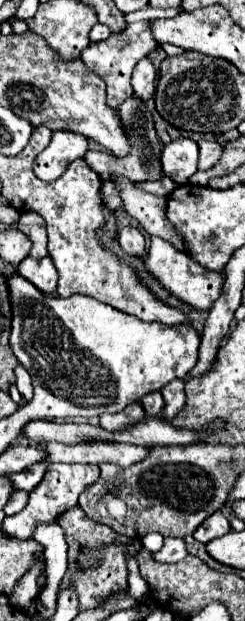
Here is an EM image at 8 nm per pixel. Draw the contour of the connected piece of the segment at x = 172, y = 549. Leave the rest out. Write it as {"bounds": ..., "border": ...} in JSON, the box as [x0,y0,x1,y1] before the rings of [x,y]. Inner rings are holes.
{"bounds":[154,538,188,562],"border":[[[166,538],[160,552],[154,554],[158,562],[180,562],[188,554],[186,542],[182,538]]]}

